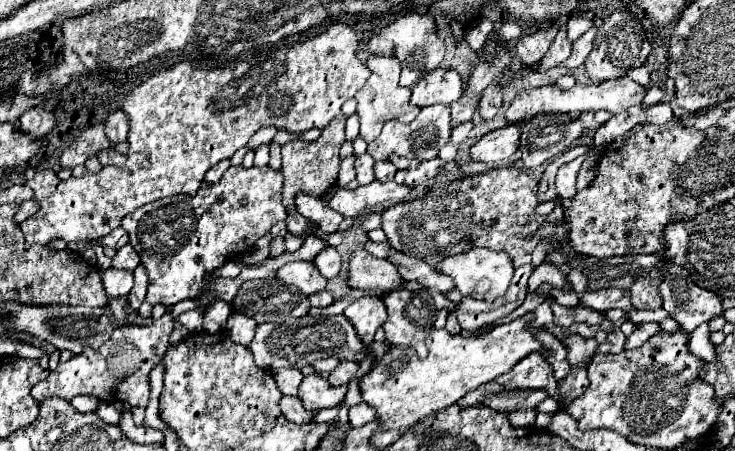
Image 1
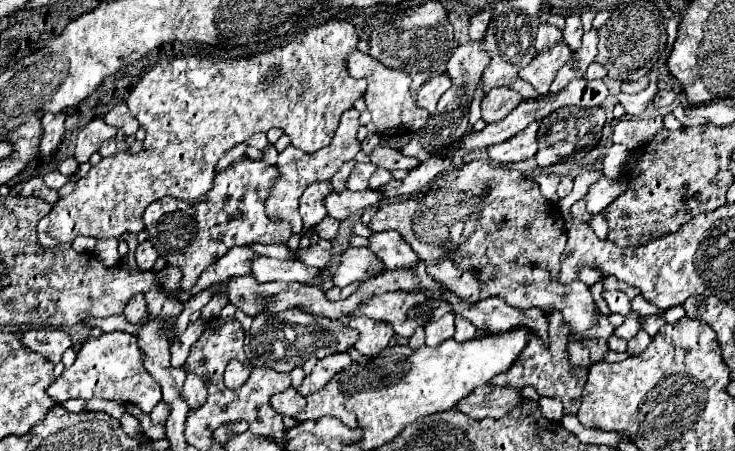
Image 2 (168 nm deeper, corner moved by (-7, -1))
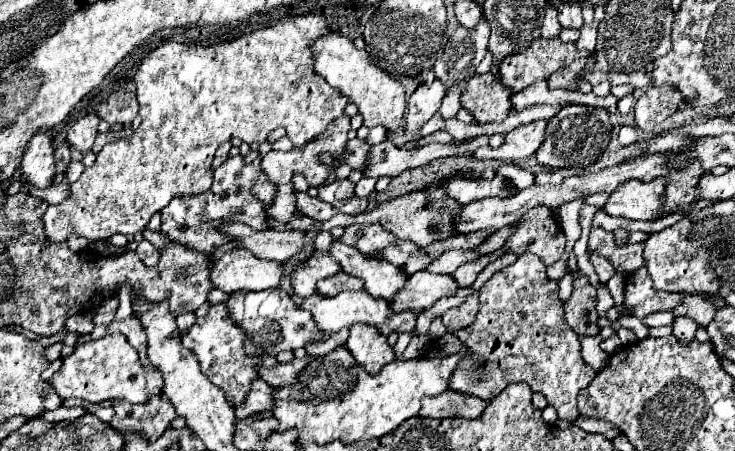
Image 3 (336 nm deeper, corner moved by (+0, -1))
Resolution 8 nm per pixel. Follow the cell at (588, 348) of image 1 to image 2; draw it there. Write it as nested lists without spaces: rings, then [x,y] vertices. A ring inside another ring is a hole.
[[[471,162],[465,164],[423,190],[411,194],[409,198],[389,202],[377,210],[377,214],[371,218],[369,228],[373,232],[381,230],[397,230],[409,246],[417,252],[425,264],[433,264],[441,258],[453,260],[461,270],[471,270],[477,274],[481,282],[481,300],[489,296],[501,296],[507,300],[507,304],[515,308],[533,308],[539,306],[541,310],[559,310],[563,314],[563,320],[569,322],[571,334],[583,336],[583,338],[597,338],[607,340],[613,336],[613,326],[607,320],[607,316],[599,314],[595,310],[593,296],[589,292],[589,286],[581,280],[575,280],[573,284],[561,284],[557,280],[559,274],[559,256],[565,248],[567,236],[565,236],[565,220],[561,210],[543,198],[539,192],[539,186],[531,180],[525,180],[525,176],[517,170],[505,170],[505,168],[493,168],[485,162]]]

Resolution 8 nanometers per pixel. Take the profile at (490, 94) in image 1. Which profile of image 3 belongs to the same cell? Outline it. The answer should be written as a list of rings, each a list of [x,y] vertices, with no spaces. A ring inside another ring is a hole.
[[[488,72],[488,74],[482,74],[482,76],[476,74],[476,76],[468,82],[468,86],[466,86],[460,102],[462,102],[462,106],[476,118],[478,124],[504,122],[504,120],[508,118],[508,114],[510,114],[510,90],[508,90],[494,74],[490,74],[490,72]]]

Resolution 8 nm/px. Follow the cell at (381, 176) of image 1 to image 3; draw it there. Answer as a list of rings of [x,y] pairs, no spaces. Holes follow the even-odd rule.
[[[362,176],[362,180],[356,184],[354,194],[356,194],[356,196],[368,196],[368,194],[372,194],[372,192],[374,192],[374,186],[376,186],[376,178]]]

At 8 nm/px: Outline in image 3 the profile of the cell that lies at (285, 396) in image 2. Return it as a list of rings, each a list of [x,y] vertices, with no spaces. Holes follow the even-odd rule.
[[[254,380],[246,400],[236,408],[236,418],[246,418],[254,412],[264,412],[270,408],[274,408],[274,386],[264,380]]]

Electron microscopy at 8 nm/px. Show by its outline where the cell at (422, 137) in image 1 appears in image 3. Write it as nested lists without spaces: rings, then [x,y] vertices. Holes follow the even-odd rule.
[[[482,18],[478,22],[476,28],[472,30],[466,30],[466,28],[458,28],[450,42],[446,44],[444,48],[444,54],[440,60],[434,62],[432,70],[434,70],[434,76],[446,86],[446,96],[442,100],[442,106],[440,106],[440,116],[442,118],[454,118],[456,112],[462,108],[460,104],[460,94],[462,94],[462,84],[466,84],[466,80],[470,80],[470,76],[476,74],[476,66],[480,64],[480,60],[484,58],[486,50],[488,50],[488,38],[490,38],[490,26],[486,24],[486,20]]]

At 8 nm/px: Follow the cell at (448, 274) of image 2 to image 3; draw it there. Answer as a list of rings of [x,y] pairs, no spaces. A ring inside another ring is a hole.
[[[418,270],[412,274],[406,282],[406,288],[400,292],[402,302],[398,302],[398,296],[390,302],[394,312],[412,310],[420,314],[422,310],[428,310],[438,302],[442,296],[454,296],[458,290],[456,280],[450,274],[434,274],[430,270]]]

